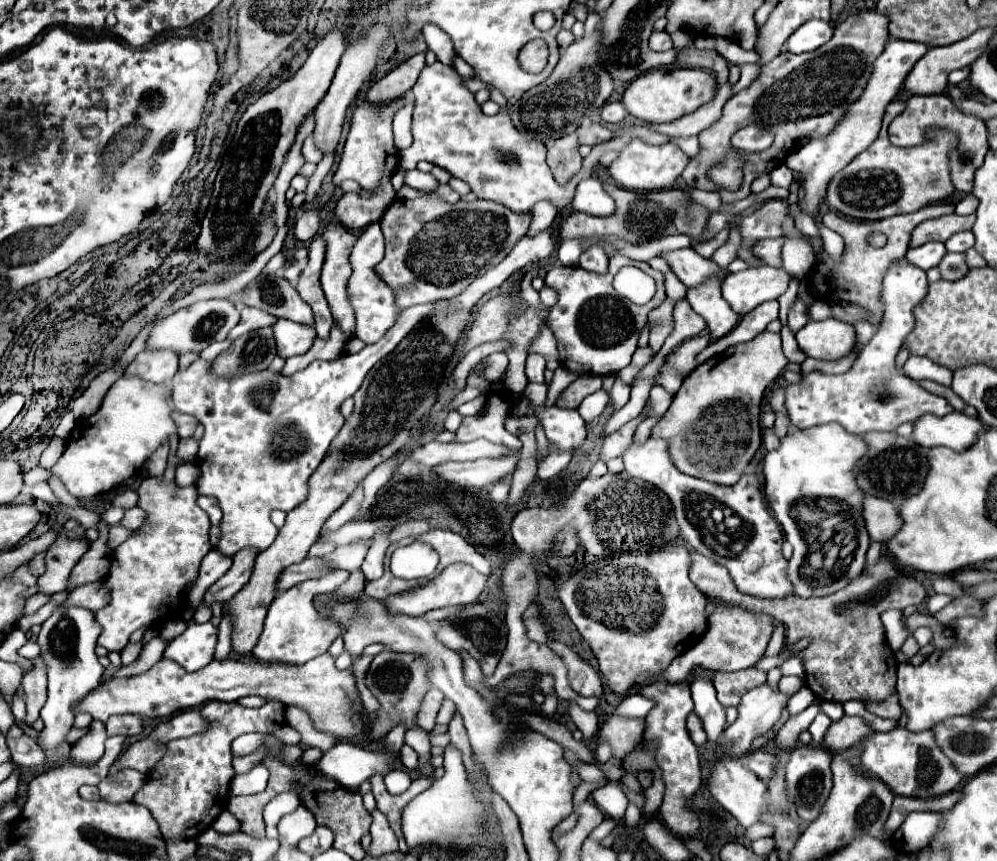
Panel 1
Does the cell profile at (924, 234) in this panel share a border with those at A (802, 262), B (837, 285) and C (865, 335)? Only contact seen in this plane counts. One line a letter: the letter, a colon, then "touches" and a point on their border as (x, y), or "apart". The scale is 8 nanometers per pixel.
A: apart
B: touches (924, 221)
C: apart

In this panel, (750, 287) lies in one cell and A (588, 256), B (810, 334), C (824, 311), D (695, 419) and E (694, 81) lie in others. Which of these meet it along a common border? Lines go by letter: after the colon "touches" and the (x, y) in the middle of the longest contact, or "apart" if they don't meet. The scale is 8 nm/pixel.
A: apart
B: apart
C: apart
D: apart
E: apart

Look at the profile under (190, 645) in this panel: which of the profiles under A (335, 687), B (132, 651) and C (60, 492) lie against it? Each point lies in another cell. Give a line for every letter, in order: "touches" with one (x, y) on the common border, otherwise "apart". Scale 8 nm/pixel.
A: touches (184, 667)
B: apart
C: apart

